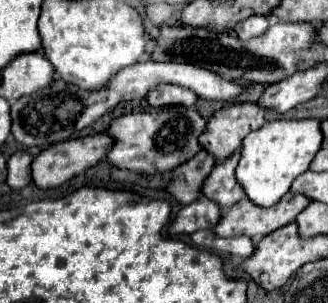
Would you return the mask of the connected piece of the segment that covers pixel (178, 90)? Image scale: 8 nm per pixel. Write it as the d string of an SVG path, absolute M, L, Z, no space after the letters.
M165 85L165 87L155 87L149 95L147 101L153 107L161 107L161 105L185 105L191 107L197 103L197 95L191 89L185 87L177 87L177 85Z

